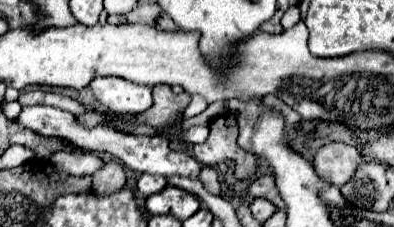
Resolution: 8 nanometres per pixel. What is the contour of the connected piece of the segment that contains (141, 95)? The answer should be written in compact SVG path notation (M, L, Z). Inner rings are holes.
M97 77L89 89L95 99L119 115L137 115L153 105L151 89L119 77Z

